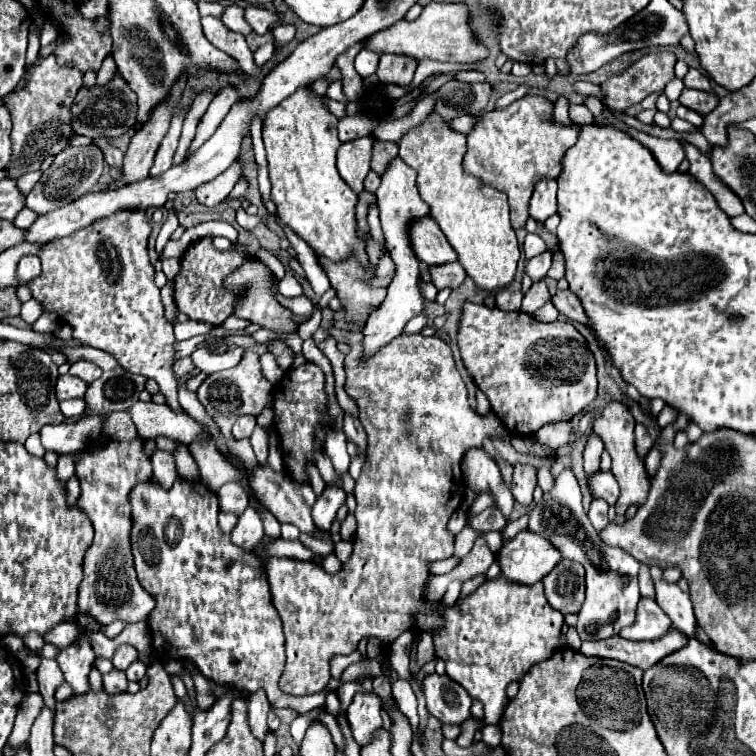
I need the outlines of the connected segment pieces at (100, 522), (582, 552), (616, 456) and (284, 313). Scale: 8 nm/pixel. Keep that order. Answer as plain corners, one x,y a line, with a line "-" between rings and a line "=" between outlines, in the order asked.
107,441
103,445
91,445
79,457
75,457
75,475
81,483
81,495
77,505
89,515
93,523
93,543
85,553
83,581
77,597
79,613
89,613
101,627
113,621
137,623
143,621
155,607
153,597
139,585
135,567
131,567
131,507
129,491
145,479
153,479
153,465
143,453
143,441
=
565,469
555,479
553,489
543,493
543,499
529,513
527,529
549,539
557,549
561,549
565,559
573,559
585,567
587,597
577,615
579,619
575,625
581,641
597,641
597,639
613,637
619,633
621,627
627,627
633,623
635,607
637,607
637,601
641,599
639,587
637,587
639,561
635,561
625,551
603,543
603,539
593,529
581,505
581,491
571,469
=
611,401
601,415
593,421
593,433
601,437
605,449
611,455
611,473
615,475
619,487
621,487
621,495
617,500
616,514
625,515
629,505
641,505
645,503
645,497
649,493
649,479
645,475
645,465
643,461
637,457
635,453
635,441
633,441
633,429
635,429
635,419
629,411
627,405
623,405
621,401
=
247,261
243,267
239,267
237,271
233,271
227,277
225,285
231,287
231,289
239,289
239,287
247,289
243,293
243,297
237,299
237,305
235,305
235,315
237,317
249,319
251,323
259,325
261,329
269,329
269,331
275,331
275,333
289,333
289,331
297,329
297,325
291,321
291,311
287,311
285,307
281,307
277,303
275,295
273,295
277,279
273,277
271,269
265,263
261,263
261,261

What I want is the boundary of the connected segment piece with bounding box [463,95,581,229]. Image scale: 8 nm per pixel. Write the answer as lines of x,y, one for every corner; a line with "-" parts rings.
525,95
523,99
507,105
497,107
493,111
487,111
481,115
479,123
473,127
473,131
467,135
467,155
463,161
463,167
467,173
481,179
485,185
503,191
509,197
511,207
511,225
515,229
525,227
529,217
529,199
531,193
541,179
557,179
561,175
561,159
573,143
577,143
581,125
561,125
553,119
553,103
543,95

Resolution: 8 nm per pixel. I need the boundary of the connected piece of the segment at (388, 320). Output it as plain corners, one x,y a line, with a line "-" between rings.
399,157
393,159
393,163
385,171
385,175
381,177
381,187
377,189
375,195
377,195
379,219
381,219
385,243
387,243
391,259
397,267
397,275
393,277
391,285
387,287
387,299
367,319
365,339
363,339
363,347
365,347
367,357
373,355
383,345
387,345
397,335
401,335
407,321
423,311
423,301
425,301
421,287
419,287
419,283
421,283
419,259
417,259
417,255
411,247
411,239
409,239
411,223
429,215
429,205
419,197
419,191
417,191
417,173
413,173
413,169
409,165
405,165

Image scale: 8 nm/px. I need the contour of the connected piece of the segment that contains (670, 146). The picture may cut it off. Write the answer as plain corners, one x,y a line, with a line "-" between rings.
605,109
605,115
609,115
609,119
615,125
619,125
619,129
627,129
633,139
637,139
639,143
643,143
651,151
651,155
655,157
655,161
659,163
659,167
661,167
663,173
677,171
677,165
685,159
685,151
683,151
683,145
679,141
673,141
673,139
667,141
667,139
657,139
657,137
651,137
651,135
639,133
639,131
627,127
625,123
621,123
619,119
615,119
607,109

